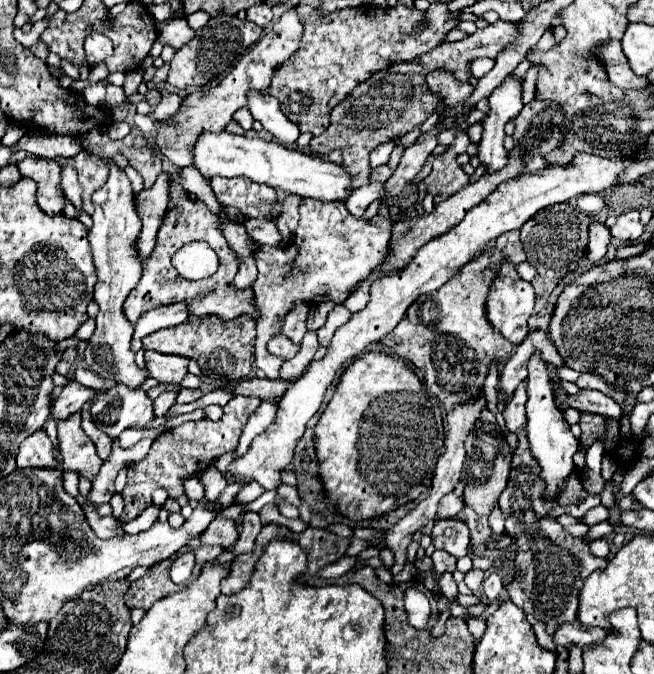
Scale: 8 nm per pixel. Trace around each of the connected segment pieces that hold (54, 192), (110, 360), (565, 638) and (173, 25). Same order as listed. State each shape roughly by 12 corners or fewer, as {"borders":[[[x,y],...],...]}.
{"borders":[[[53,160],[17,162],[37,182],[37,204],[61,214],[61,166]],[[113,158],[91,196],[97,330],[85,360],[129,388],[149,376],[129,350],[123,304],[141,278],[141,220]],[[563,624],[555,630],[553,642],[569,648],[585,648],[605,638],[603,628]],[[185,18],[157,22],[163,44],[181,48],[195,36]]]}

